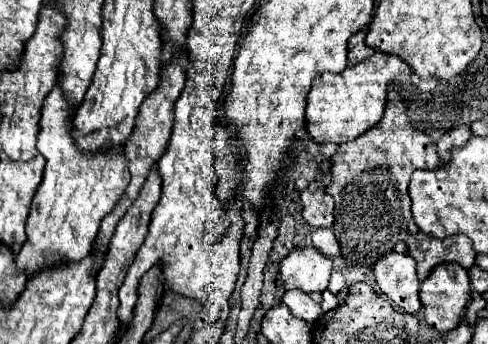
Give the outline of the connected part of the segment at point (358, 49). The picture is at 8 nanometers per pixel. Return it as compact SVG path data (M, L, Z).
M360 30L360 32L356 32L356 34L348 40L348 64L350 64L350 66L352 66L352 64L358 64L358 62L362 62L362 60L366 60L368 56L374 54L374 50L372 50L370 46L366 46L364 36L366 36L366 32Z

